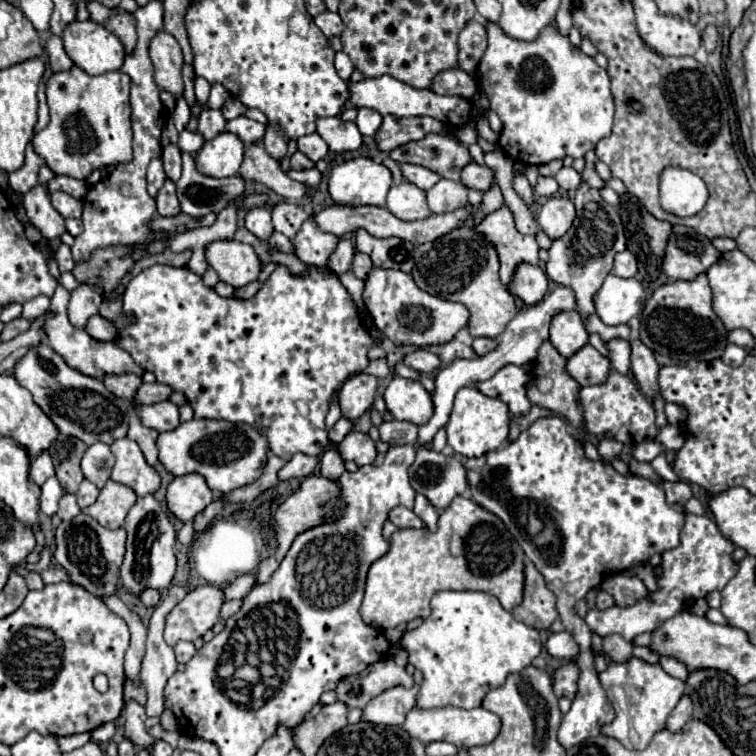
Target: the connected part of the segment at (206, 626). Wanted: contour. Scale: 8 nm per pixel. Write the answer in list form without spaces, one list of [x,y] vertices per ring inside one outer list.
[[[198,586],[178,602],[166,616],[164,640],[174,646],[178,640],[196,640],[204,636],[218,622],[218,612],[224,602],[224,594],[216,586]]]

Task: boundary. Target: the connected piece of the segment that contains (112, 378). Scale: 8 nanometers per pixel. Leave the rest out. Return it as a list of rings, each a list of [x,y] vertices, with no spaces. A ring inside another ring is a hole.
[[[106,374],[102,382],[114,396],[120,396],[124,400],[132,400],[136,388],[140,386],[140,378],[136,374]]]

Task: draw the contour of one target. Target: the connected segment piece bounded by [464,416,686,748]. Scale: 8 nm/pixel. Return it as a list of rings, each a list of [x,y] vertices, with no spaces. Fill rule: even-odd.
[[[558,416],[538,418],[528,430],[524,430],[514,442],[502,444],[498,450],[486,452],[480,458],[466,458],[464,468],[468,474],[468,490],[472,500],[484,510],[498,516],[514,540],[522,546],[526,558],[536,566],[536,570],[544,576],[548,588],[556,596],[556,610],[564,628],[576,638],[580,644],[580,656],[576,664],[580,666],[578,680],[578,696],[572,700],[572,708],[562,716],[562,724],[558,730],[558,742],[564,748],[572,748],[574,744],[584,742],[590,736],[600,734],[600,726],[614,718],[614,708],[608,704],[604,696],[604,688],[598,682],[598,672],[592,664],[590,650],[590,628],[576,614],[576,602],[586,596],[596,584],[604,580],[604,576],[632,568],[636,564],[648,562],[652,554],[660,554],[664,550],[676,548],[680,544],[678,534],[684,526],[684,506],[668,504],[660,484],[650,482],[648,478],[636,474],[620,474],[610,464],[594,462],[584,456],[584,448],[576,438],[568,434],[568,426]],[[560,584],[576,584],[574,594],[568,594],[560,588]]]

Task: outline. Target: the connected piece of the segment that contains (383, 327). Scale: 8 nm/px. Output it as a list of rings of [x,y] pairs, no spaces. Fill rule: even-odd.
[[[372,268],[368,278],[364,280],[362,298],[370,316],[374,318],[376,328],[394,344],[444,344],[450,342],[454,334],[468,324],[468,310],[464,308],[464,304],[430,296],[414,284],[410,274],[400,270]]]

